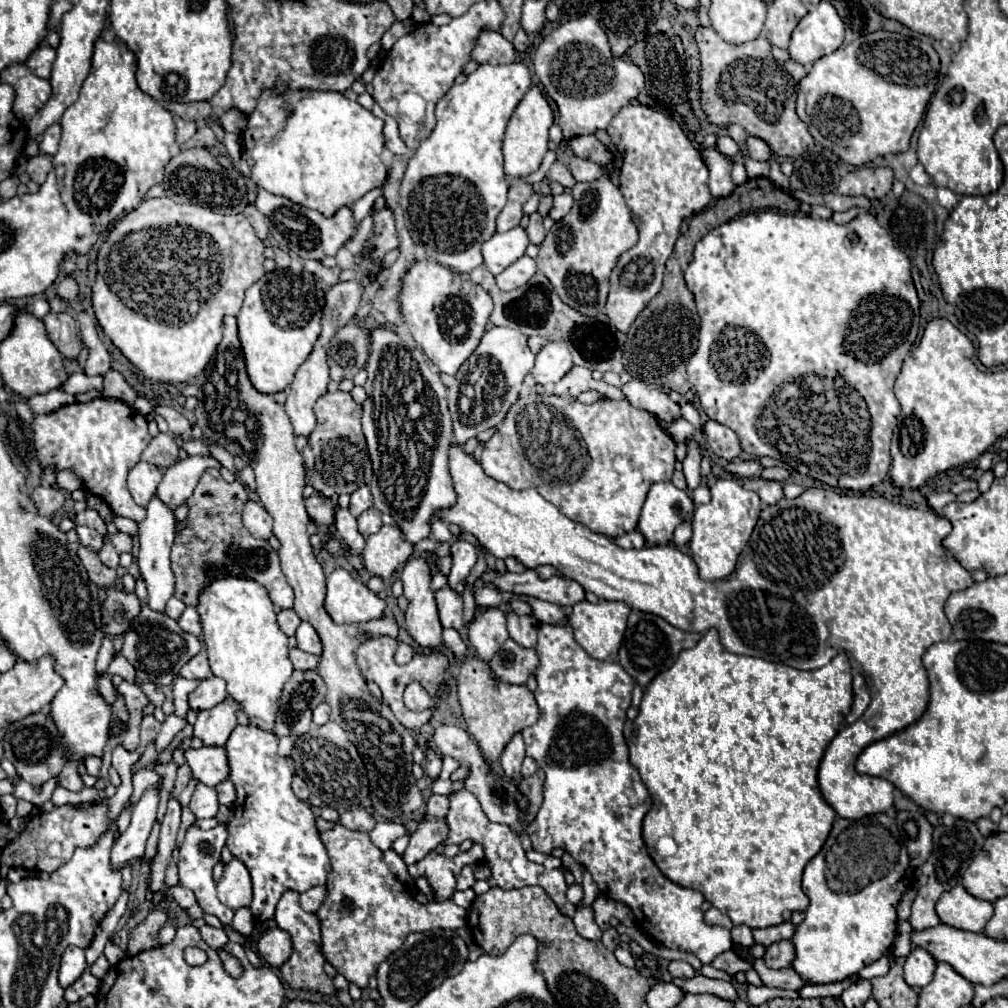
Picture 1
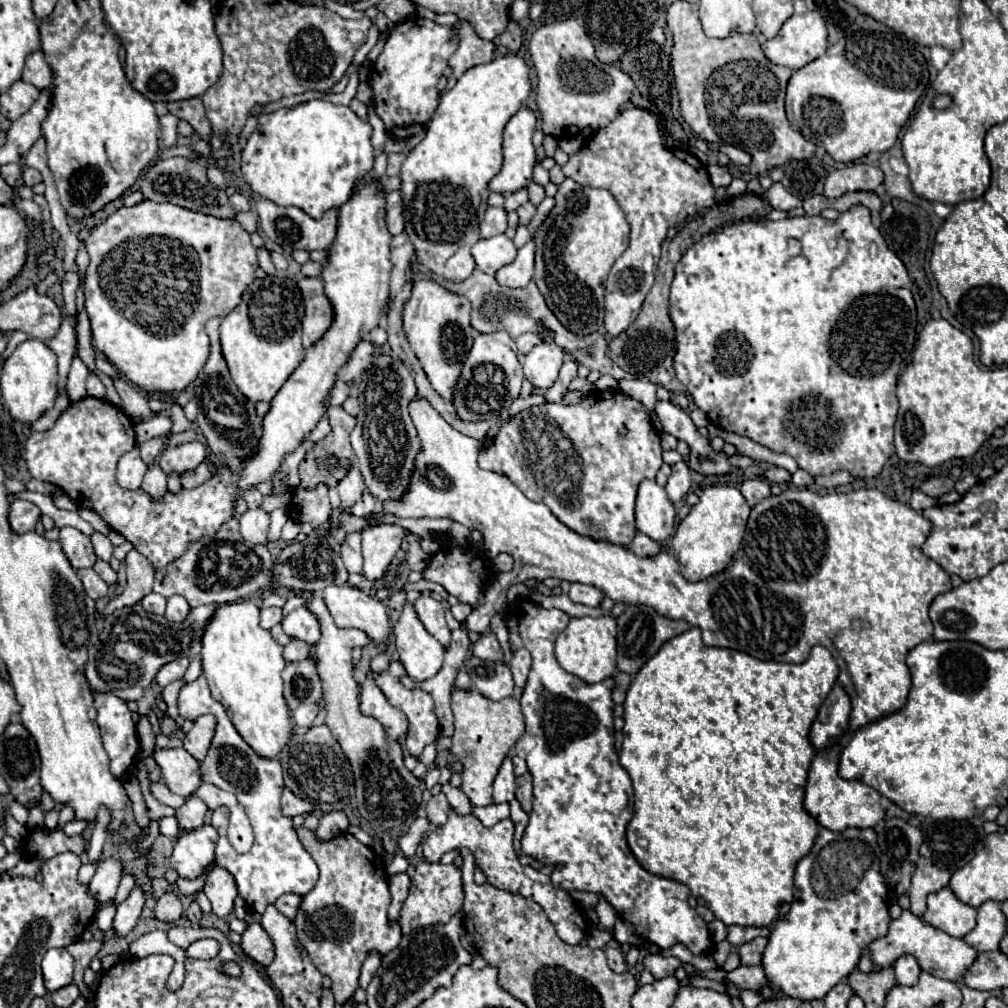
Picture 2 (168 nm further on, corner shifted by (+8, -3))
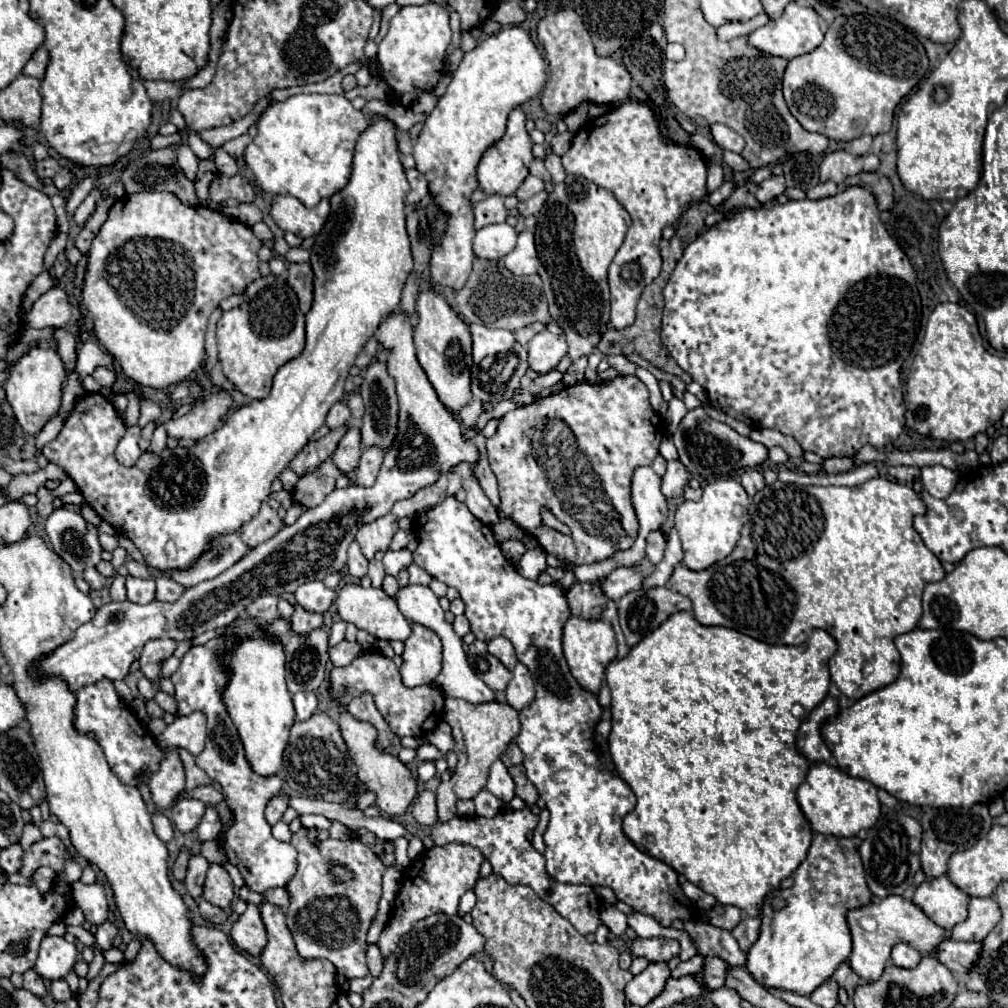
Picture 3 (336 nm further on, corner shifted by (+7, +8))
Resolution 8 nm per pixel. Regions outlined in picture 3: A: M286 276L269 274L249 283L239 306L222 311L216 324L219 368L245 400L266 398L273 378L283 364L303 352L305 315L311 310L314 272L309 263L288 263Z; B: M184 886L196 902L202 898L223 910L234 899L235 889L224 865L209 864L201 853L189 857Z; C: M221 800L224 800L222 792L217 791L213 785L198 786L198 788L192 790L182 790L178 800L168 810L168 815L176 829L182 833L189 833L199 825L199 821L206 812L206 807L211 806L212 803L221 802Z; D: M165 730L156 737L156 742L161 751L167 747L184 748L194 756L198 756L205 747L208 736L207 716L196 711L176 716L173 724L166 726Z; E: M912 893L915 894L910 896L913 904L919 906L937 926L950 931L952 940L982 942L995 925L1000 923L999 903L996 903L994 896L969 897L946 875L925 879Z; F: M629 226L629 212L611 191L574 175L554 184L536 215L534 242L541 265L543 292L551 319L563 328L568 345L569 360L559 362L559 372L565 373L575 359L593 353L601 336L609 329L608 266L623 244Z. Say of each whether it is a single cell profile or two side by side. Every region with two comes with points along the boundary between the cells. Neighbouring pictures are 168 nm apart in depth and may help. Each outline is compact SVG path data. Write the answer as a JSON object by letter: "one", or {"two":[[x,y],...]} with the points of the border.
{"A":{"two":[[286,276],[286,281],[294,291],[298,307],[304,315]]},"B":{"two":[[210,864],[206,869],[201,897]]},"C":{"two":[[180,797],[200,799],[207,805]]},"D":"one","E":{"two":[[970,897],[966,918],[949,930]]},"F":"one"}

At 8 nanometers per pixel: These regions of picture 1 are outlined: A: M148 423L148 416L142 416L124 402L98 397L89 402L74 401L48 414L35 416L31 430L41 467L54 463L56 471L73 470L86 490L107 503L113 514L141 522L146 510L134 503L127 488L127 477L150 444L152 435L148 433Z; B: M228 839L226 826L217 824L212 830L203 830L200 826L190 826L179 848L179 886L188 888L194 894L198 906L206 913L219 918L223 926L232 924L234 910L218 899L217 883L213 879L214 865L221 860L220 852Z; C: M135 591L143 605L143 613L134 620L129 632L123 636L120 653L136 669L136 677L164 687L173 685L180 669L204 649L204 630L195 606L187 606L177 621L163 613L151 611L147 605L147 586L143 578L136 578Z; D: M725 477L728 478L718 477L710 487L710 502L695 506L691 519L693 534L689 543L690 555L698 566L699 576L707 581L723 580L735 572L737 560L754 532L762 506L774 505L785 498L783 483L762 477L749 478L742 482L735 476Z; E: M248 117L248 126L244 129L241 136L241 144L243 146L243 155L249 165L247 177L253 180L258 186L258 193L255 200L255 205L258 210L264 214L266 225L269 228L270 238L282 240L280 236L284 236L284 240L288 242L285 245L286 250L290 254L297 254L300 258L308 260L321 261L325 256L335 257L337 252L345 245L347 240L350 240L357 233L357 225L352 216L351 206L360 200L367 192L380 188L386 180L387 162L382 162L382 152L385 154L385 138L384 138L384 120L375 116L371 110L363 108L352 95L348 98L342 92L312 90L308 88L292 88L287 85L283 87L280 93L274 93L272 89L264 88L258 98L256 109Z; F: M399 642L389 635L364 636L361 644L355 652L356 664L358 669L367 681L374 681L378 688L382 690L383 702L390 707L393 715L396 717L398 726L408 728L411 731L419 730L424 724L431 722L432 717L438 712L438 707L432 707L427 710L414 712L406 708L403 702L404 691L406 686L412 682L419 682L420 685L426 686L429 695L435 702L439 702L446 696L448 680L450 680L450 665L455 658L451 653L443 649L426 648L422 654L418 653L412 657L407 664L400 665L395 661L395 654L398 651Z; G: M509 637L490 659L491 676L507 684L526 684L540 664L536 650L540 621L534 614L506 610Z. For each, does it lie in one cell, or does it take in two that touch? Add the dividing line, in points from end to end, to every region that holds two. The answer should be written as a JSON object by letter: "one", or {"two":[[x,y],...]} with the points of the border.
{"A":"one","B":"one","C":{"two":[[177,621],[176,623],[179,627],[188,634],[194,635],[202,643]]},"D":{"two":[[742,482],[746,489],[752,490],[759,497],[762,505]]},"E":{"two":[[258,189],[262,187],[272,193],[283,195],[328,217],[343,205],[350,207]]},"F":"one","G":{"two":[[509,638],[526,647],[535,647]]}}

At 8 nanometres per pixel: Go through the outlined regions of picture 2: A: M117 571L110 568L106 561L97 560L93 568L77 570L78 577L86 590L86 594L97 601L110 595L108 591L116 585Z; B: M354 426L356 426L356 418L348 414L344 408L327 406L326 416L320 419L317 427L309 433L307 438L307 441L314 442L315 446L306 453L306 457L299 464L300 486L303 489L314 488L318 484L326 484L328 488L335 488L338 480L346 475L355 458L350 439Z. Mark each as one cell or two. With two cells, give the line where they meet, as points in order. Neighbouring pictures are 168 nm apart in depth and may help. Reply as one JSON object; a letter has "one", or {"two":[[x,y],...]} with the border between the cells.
{"A":{"two":[[93,567],[93,570],[111,587]]},"B":{"two":[[326,415],[331,427],[330,432],[315,443]]}}

